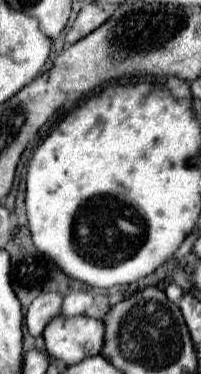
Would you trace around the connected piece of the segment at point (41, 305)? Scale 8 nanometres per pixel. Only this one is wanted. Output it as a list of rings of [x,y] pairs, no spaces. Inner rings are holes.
[[[43,293],[43,295],[39,295],[29,305],[29,311],[25,315],[29,335],[39,337],[43,333],[45,325],[51,321],[51,317],[61,313],[61,303],[63,303],[63,297],[59,293]]]

